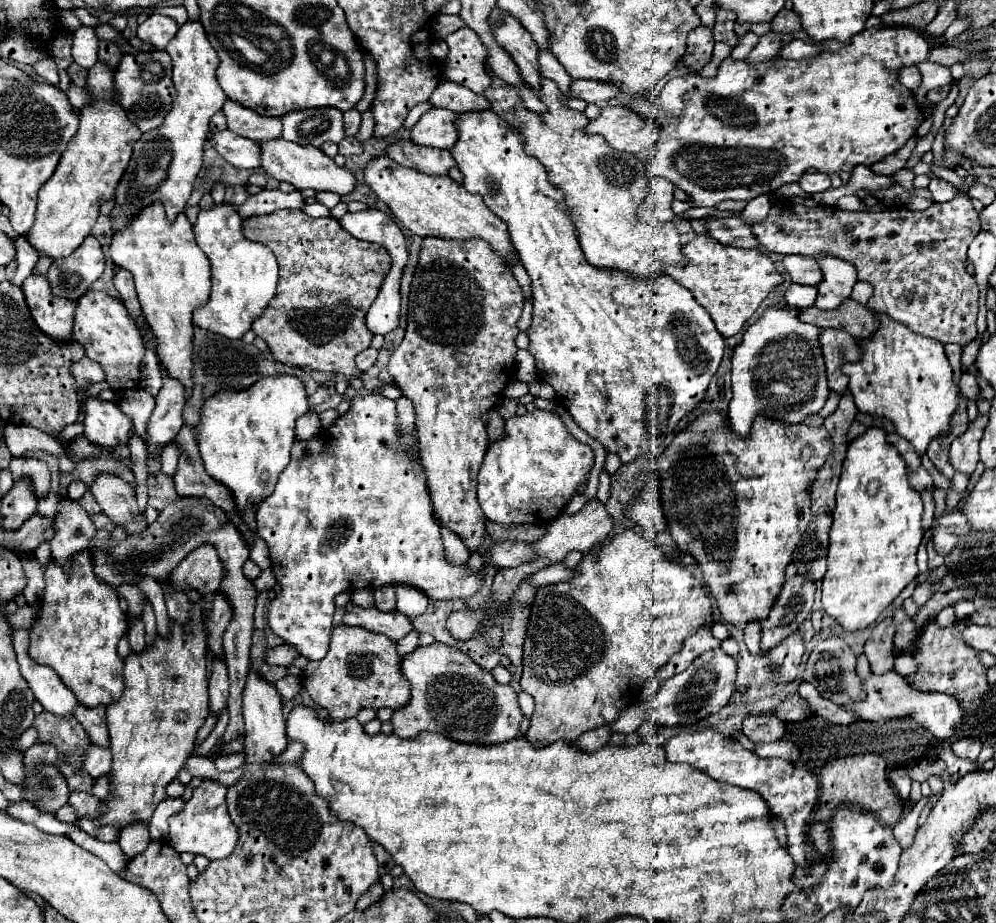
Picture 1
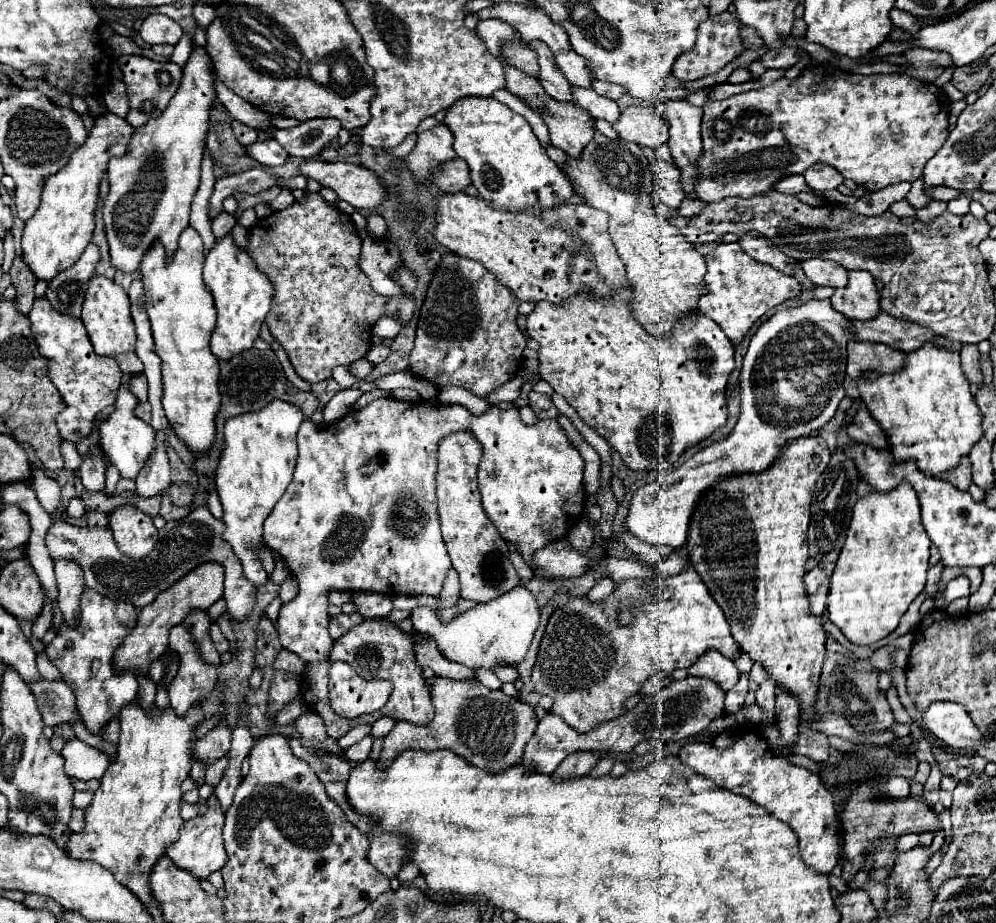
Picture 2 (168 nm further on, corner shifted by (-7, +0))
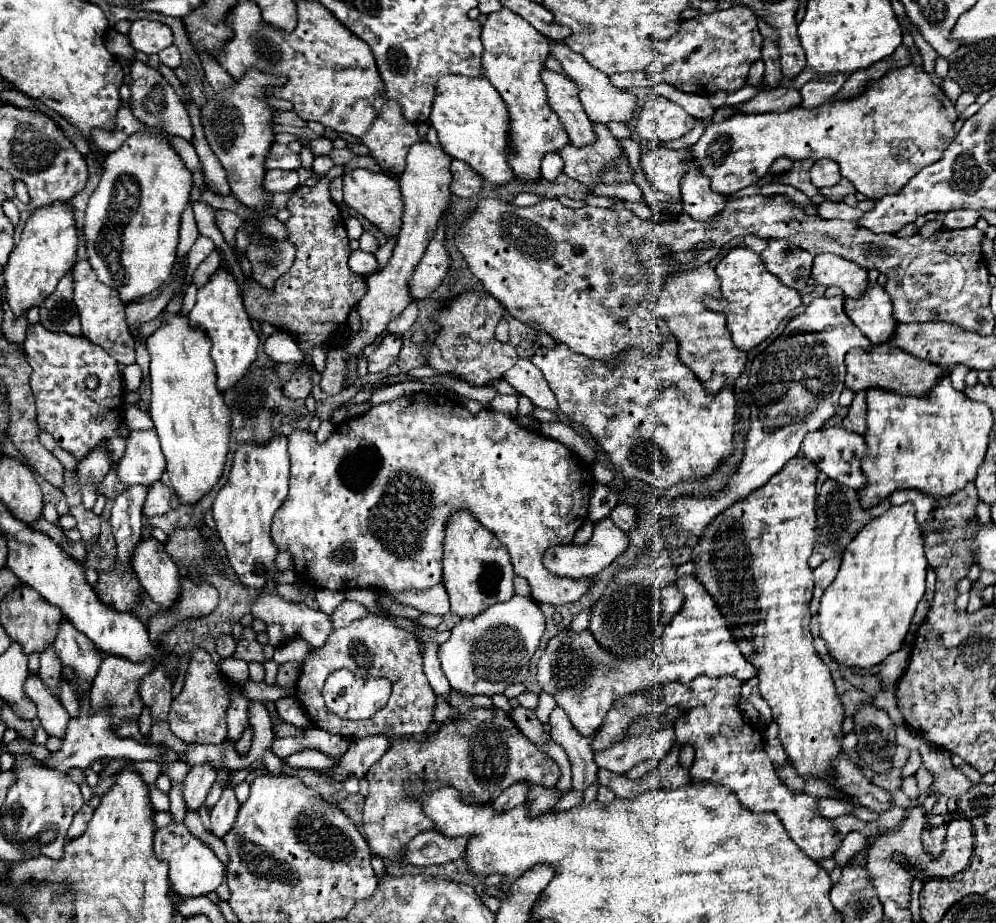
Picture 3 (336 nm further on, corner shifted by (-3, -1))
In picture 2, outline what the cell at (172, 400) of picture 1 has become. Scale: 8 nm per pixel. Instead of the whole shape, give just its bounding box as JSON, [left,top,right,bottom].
[136,430,170,498]

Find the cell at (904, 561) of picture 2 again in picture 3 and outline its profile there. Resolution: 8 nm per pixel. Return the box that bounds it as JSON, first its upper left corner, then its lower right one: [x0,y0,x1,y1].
[820,503,926,667]

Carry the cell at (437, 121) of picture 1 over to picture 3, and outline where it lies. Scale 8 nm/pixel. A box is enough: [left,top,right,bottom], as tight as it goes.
[346,125,452,385]

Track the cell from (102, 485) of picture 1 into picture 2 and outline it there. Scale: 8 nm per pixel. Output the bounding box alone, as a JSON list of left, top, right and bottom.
[110,504,158,560]

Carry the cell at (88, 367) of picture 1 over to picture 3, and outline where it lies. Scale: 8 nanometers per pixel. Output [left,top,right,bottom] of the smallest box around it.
[24,323,124,463]

